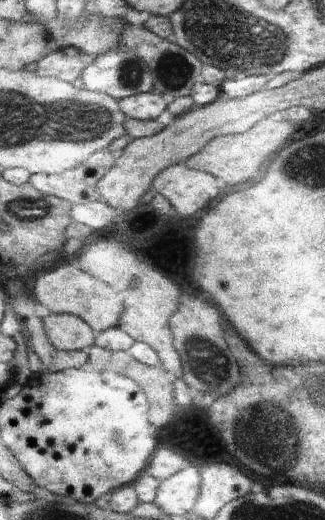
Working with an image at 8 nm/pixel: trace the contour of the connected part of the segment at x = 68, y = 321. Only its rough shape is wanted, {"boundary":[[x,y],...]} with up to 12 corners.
{"boundary":[[51,314],[45,334],[59,350],[93,346],[93,330],[75,316]]}

